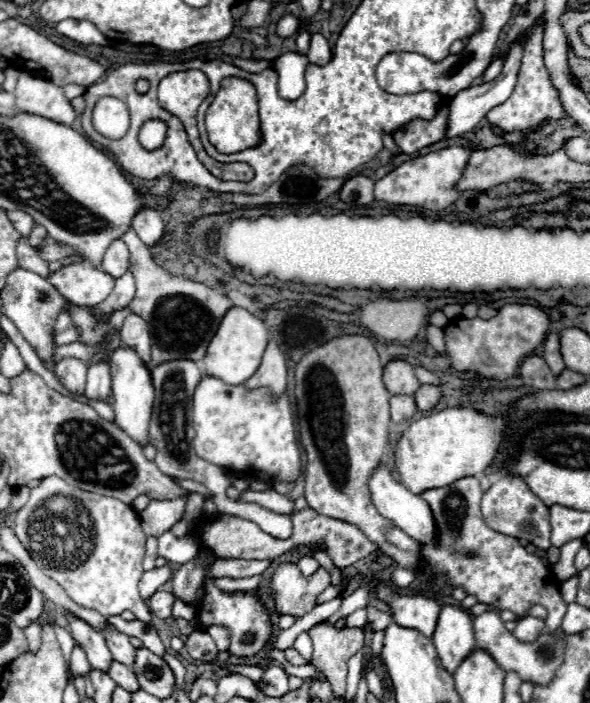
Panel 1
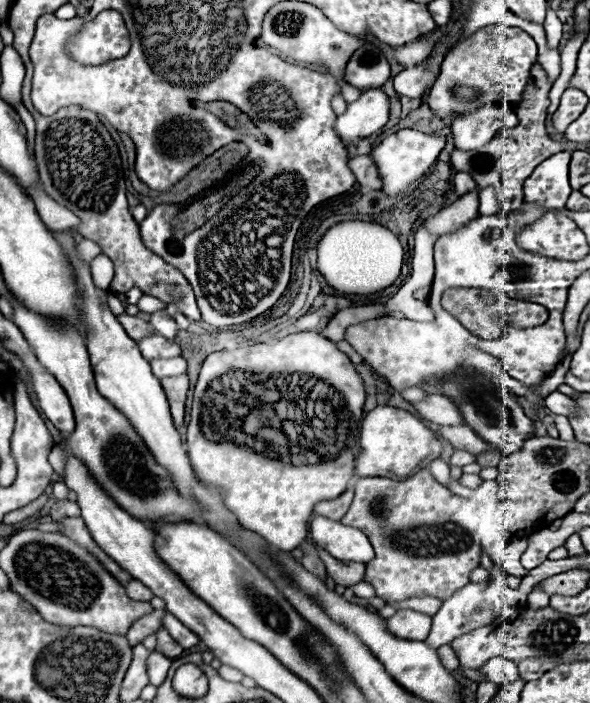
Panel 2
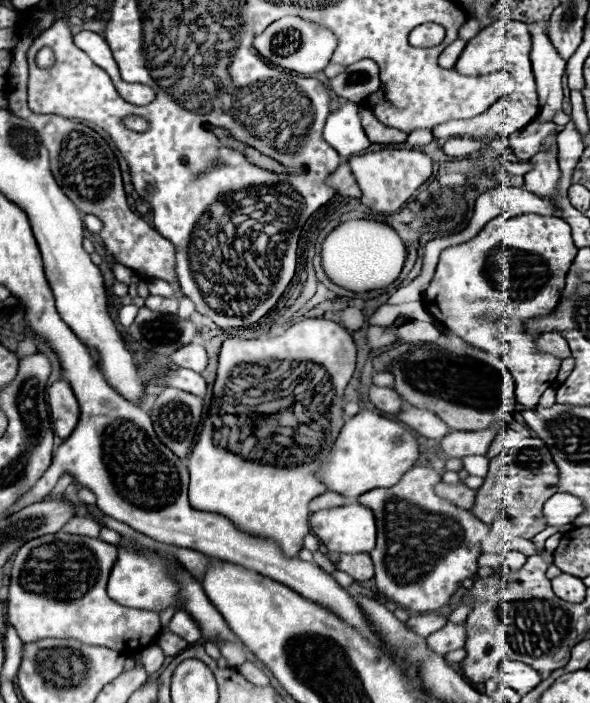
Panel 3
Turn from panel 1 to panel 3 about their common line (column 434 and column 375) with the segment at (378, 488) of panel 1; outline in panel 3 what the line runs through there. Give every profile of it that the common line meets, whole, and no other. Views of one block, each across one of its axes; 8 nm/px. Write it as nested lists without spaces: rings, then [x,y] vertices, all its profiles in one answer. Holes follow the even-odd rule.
[[[360,504],[318,510],[310,516],[310,528],[328,552],[370,552],[376,544],[374,516]]]

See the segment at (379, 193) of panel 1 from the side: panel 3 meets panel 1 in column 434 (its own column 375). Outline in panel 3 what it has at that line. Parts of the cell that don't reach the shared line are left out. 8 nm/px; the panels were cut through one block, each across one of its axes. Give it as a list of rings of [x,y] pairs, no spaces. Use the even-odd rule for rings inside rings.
[[[418,148],[380,150],[362,156],[352,156],[350,168],[356,176],[358,186],[362,188],[362,198],[360,198],[362,204],[366,204],[376,212],[398,210],[432,176],[432,160]]]

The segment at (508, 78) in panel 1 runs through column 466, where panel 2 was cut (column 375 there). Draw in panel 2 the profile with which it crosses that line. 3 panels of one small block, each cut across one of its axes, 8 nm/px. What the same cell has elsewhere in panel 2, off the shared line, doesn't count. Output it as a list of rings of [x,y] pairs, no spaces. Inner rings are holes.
[[[380,88],[366,90],[362,92],[360,100],[348,104],[348,110],[336,118],[334,130],[346,144],[350,144],[358,138],[370,136],[376,130],[380,130],[388,122],[388,114],[390,114],[388,96]]]

